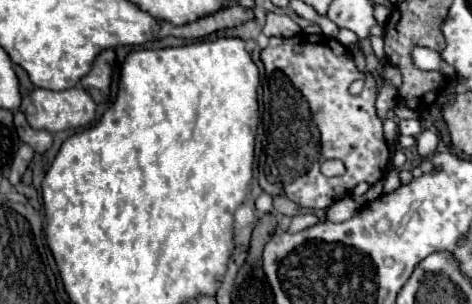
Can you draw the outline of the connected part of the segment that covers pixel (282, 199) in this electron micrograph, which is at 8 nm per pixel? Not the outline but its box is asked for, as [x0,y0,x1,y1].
[273,196,301,216]

